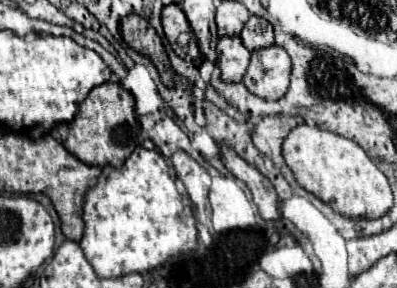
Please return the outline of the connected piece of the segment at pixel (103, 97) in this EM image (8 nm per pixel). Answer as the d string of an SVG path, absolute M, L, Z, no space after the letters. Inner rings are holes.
M102 83L90 91L90 95L78 105L78 113L74 121L68 125L66 133L62 129L60 143L82 163L86 165L122 165L126 157L136 149L138 145L138 131L140 125L136 121L134 113L134 97L118 83Z

